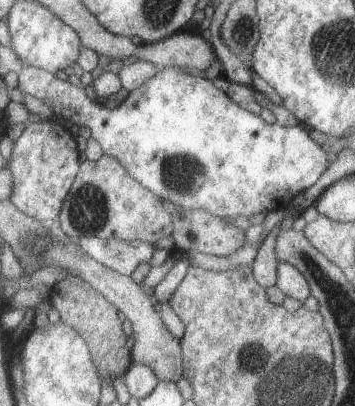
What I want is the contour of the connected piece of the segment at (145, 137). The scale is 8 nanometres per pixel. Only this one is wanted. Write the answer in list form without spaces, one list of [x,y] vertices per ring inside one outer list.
[[[27,65],[25,72],[20,75],[19,87],[24,94],[30,94],[45,102],[51,110],[68,120],[70,123],[77,124],[79,127],[86,126],[93,132],[94,140],[97,140],[103,147],[103,151],[108,156],[117,158],[142,184],[153,190],[159,197],[164,200],[170,200],[176,207],[184,207],[196,210],[207,210],[217,217],[228,219],[234,217],[248,217],[258,214],[259,212],[272,212],[275,208],[286,209],[292,203],[299,200],[301,193],[309,189],[320,177],[326,172],[330,166],[328,161],[328,154],[324,149],[310,137],[306,128],[303,125],[296,125],[295,127],[283,127],[278,123],[269,125],[262,119],[260,114],[254,114],[237,105],[224,93],[214,85],[212,80],[208,78],[194,77],[186,71],[186,69],[176,65],[169,66],[158,70],[158,73],[139,89],[134,90],[125,102],[115,109],[110,109],[106,105],[101,104],[100,101],[92,101],[90,95],[86,93],[83,86],[76,86],[70,80],[62,81],[58,75],[51,73],[49,70],[38,68],[37,66]]]

